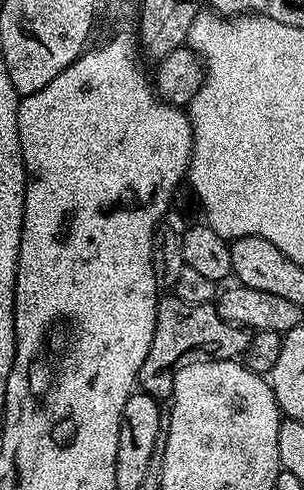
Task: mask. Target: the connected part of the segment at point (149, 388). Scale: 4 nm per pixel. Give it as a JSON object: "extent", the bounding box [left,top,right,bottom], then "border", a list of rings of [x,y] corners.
{"extent":[138,296,252,400],"border":[[[174,296],[160,297],[153,328],[153,344],[149,344],[149,356],[145,356],[145,364],[141,364],[139,369],[138,389],[157,400],[166,399],[173,392],[173,380],[180,366],[192,360],[238,359],[245,348],[249,348],[251,335],[252,331],[246,326],[236,326],[225,320],[214,305],[188,306]]]}

